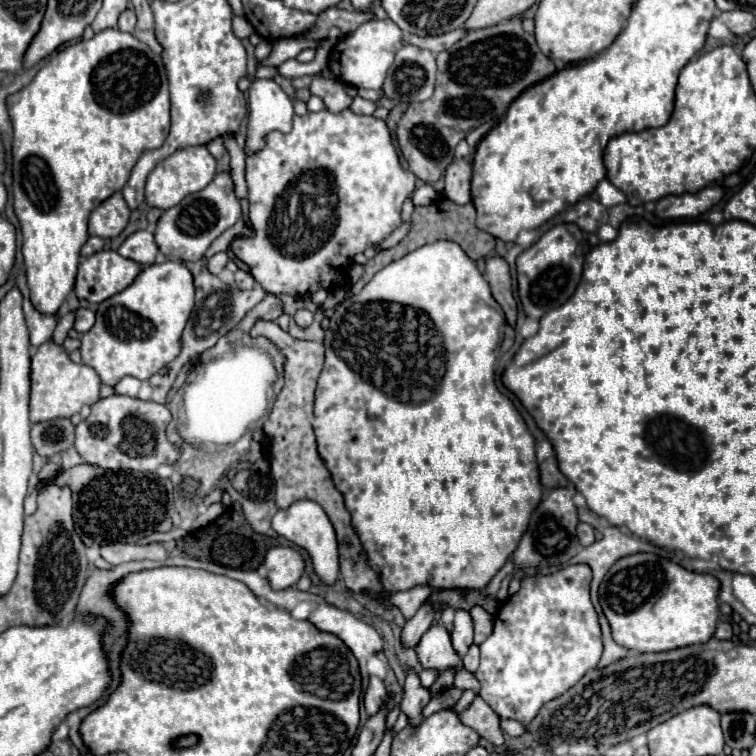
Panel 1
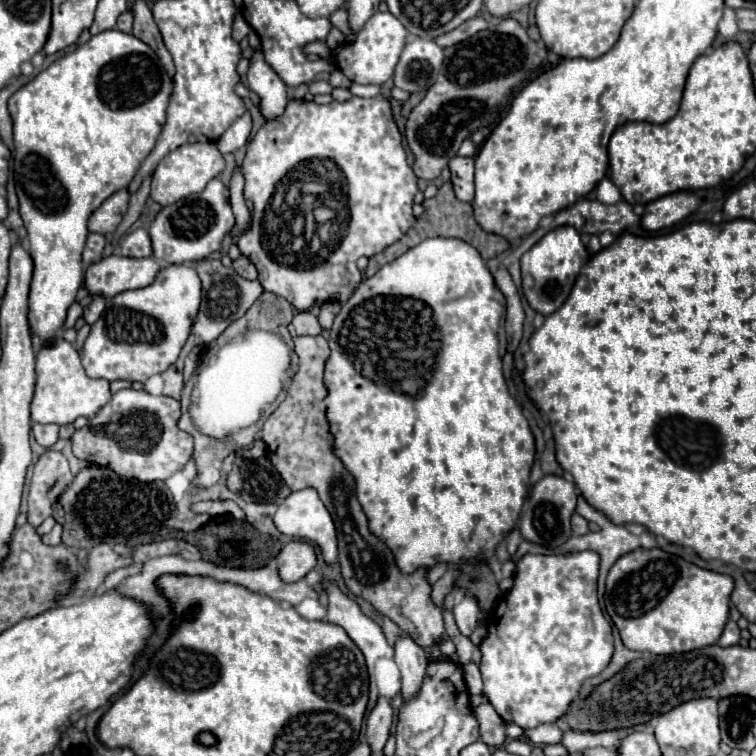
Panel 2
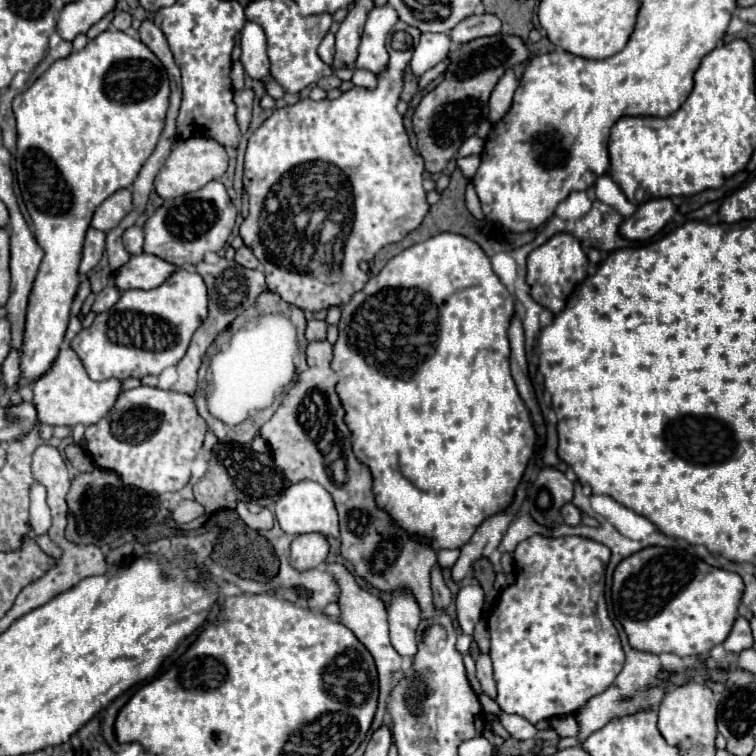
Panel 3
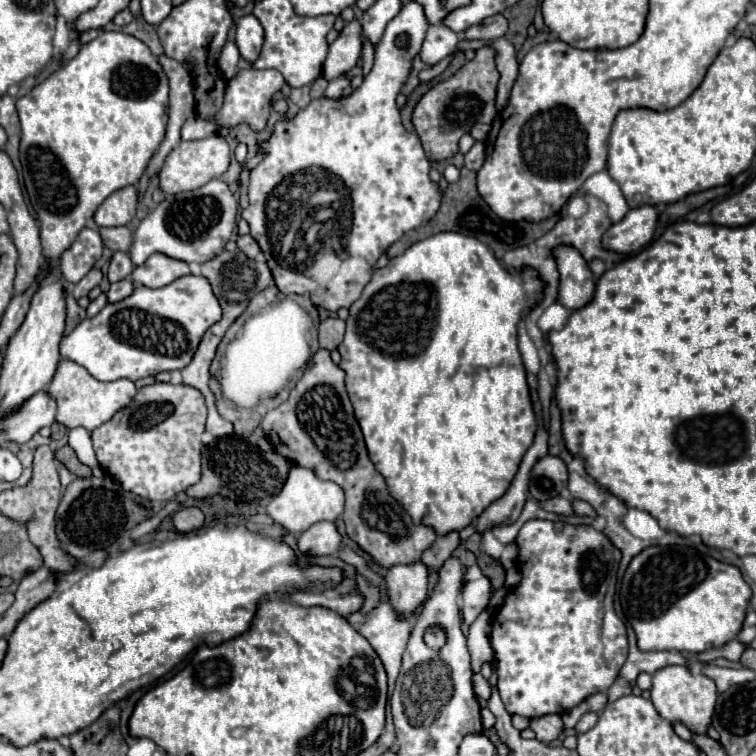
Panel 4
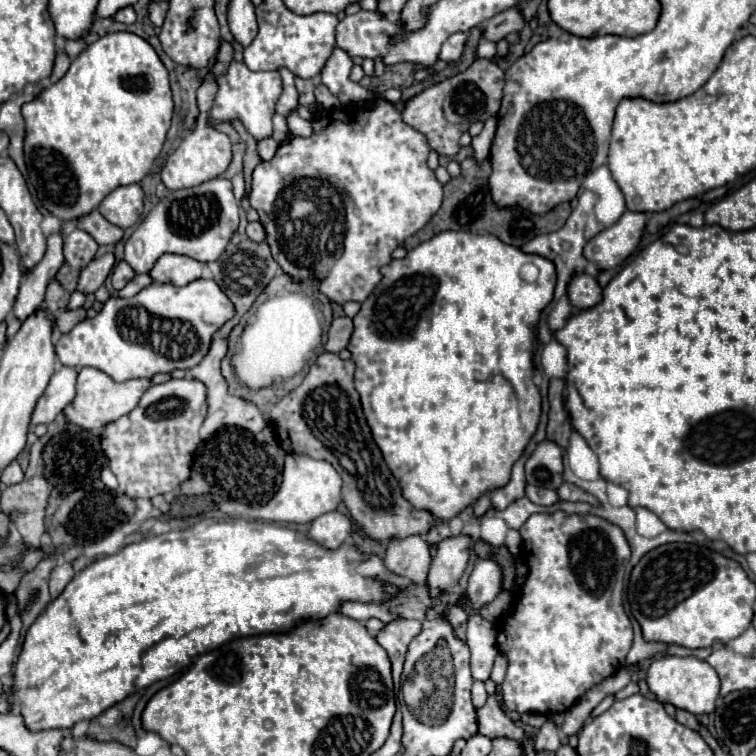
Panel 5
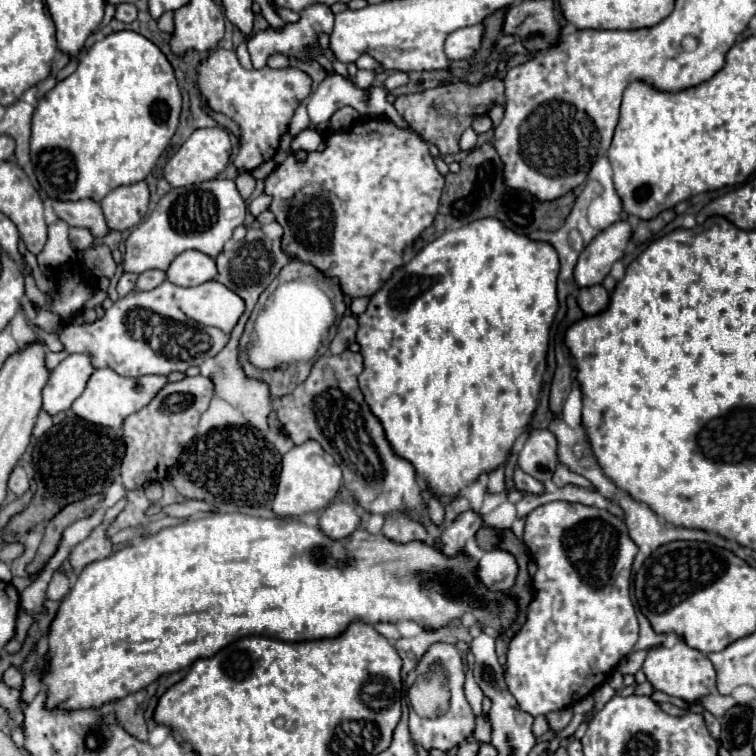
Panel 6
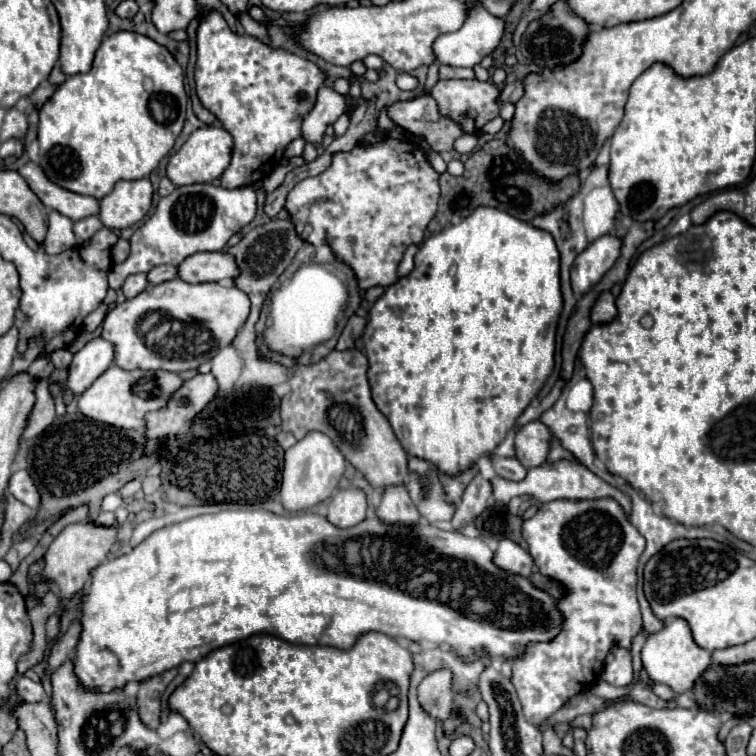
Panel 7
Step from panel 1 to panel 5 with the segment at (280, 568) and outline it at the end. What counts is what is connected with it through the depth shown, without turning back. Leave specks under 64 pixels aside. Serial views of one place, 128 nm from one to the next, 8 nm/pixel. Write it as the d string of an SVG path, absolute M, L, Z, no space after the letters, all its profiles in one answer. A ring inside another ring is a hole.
M328 512L310 524L308 538L316 540L316 544L328 550L336 550L350 536L350 530L352 530L350 518L346 518L340 512Z

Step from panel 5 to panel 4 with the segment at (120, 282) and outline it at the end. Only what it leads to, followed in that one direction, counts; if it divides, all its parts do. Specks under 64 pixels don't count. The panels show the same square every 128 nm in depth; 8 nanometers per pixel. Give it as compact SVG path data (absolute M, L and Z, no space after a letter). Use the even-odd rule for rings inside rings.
M114 252L110 266L108 266L108 280L110 282L118 282L130 276L130 272L134 270L134 264L128 256L128 252Z

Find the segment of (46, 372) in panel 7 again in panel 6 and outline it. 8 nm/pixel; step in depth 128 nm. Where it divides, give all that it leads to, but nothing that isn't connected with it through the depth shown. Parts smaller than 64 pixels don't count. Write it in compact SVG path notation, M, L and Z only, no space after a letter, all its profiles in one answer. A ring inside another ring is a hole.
M168 280L148 292L130 292L118 298L102 318L92 324L66 326L60 334L64 350L46 352L46 366L54 370L70 354L92 356L94 368L112 368L124 378L146 374L184 372L216 356L228 342L230 330L244 312L244 302L216 280L194 288L182 288Z

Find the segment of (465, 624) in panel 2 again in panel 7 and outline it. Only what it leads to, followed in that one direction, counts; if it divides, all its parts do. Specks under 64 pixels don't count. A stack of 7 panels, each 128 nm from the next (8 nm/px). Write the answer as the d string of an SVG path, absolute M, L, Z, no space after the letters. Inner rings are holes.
M504 538L498 542L498 548L494 550L494 564L498 568L504 568L506 572L518 574L528 578L532 574L532 556L520 548L516 542Z

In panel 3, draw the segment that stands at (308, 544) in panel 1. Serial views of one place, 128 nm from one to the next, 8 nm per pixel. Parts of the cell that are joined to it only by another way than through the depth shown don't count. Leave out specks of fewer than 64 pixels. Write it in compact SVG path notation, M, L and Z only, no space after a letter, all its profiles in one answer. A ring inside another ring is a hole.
M302 480L298 484L292 484L284 492L284 496L276 502L274 514L276 514L280 528L286 534L298 536L298 534L308 534L308 532L320 532L328 538L338 538L338 514L336 514L334 502L332 502L330 494L312 480Z

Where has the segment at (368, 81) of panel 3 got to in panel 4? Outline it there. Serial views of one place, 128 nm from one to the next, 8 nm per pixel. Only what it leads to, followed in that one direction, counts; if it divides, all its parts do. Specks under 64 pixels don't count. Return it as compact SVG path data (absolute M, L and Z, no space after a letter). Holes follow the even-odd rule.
M364 40L364 46L362 46L362 74L364 76L370 72L372 60L374 60L374 46Z

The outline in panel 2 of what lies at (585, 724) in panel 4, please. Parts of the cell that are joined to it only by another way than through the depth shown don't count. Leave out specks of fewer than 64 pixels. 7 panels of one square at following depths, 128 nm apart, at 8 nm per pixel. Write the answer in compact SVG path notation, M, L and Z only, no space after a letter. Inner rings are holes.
M542 724L530 730L524 730L524 738L532 744L556 744L562 738L562 728L554 724Z

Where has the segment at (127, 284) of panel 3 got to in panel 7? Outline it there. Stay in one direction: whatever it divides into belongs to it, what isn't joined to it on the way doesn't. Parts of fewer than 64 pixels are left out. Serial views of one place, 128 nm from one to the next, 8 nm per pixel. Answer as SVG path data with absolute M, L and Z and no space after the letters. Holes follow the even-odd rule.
M196 252L178 264L178 278L188 284L224 282L234 276L238 276L238 266L226 252Z

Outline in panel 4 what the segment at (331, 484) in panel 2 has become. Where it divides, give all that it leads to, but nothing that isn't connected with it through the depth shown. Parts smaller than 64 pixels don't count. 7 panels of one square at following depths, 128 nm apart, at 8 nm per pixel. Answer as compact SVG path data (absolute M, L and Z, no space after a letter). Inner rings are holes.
M320 348L288 400L262 418L262 430L274 450L288 462L312 468L320 480L332 480L344 490L346 514L342 520L346 534L368 552L378 566L392 568L392 564L422 560L422 552L432 546L436 532L428 526L414 526L406 510L388 494L382 474L368 458L342 376L344 372L332 362L330 352Z

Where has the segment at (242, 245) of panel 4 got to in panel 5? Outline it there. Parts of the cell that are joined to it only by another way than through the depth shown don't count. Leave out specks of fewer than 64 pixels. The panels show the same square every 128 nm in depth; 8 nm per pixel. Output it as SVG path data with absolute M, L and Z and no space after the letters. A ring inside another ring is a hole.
M250 222L250 224L246 226L246 236L248 236L248 240L252 240L252 242L256 242L256 244L264 242L262 224L260 224L260 222Z

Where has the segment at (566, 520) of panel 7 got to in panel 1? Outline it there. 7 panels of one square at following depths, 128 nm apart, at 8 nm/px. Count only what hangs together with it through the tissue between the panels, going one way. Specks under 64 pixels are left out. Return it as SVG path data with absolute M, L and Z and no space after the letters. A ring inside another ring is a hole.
M584 564L566 566L554 574L536 574L522 580L520 590L510 596L496 614L494 632L480 644L480 666L474 672L480 682L480 696L490 708L510 720L530 722L542 704L572 688L588 670L596 668L602 656L602 634L598 614L590 602L592 572Z

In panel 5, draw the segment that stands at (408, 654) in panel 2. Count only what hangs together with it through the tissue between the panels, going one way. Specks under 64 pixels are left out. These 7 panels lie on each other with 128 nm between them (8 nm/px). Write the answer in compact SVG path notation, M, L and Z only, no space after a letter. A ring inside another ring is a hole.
M408 536L404 540L392 540L386 550L386 568L414 584L424 584L430 568L430 550L422 536Z

